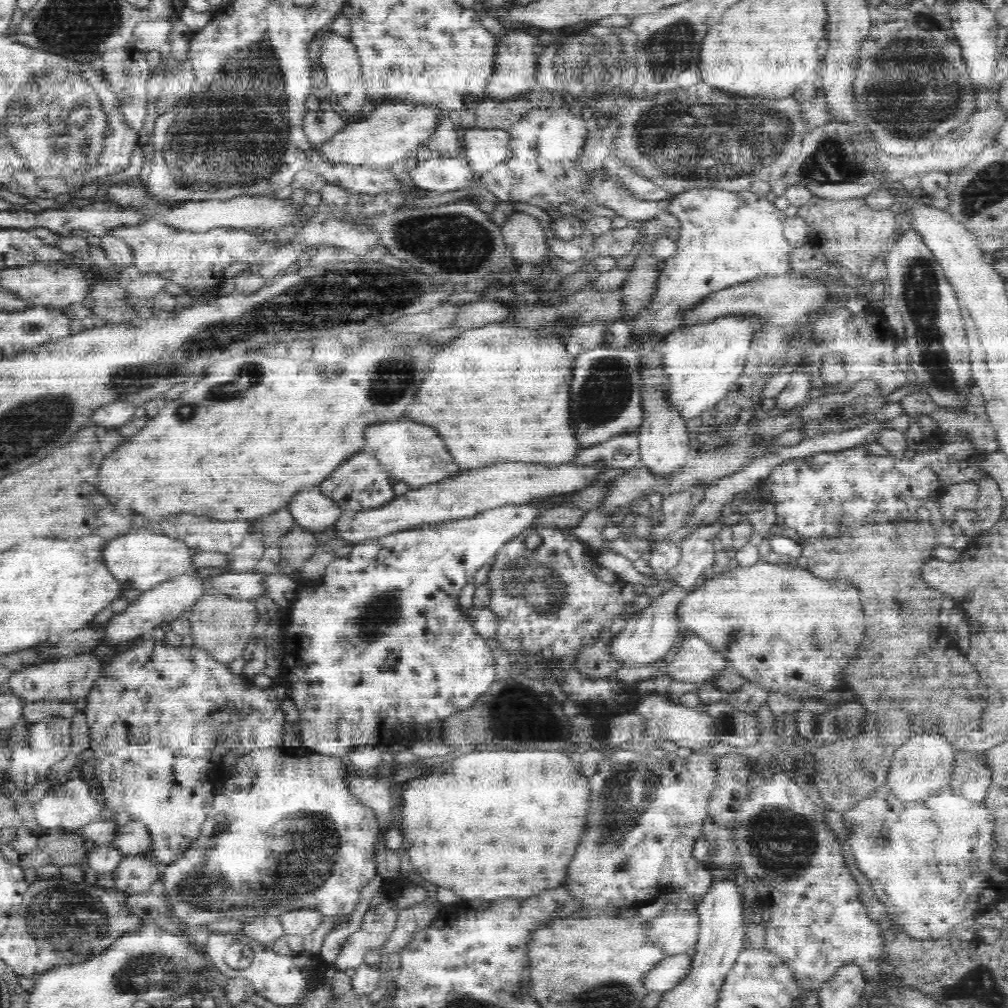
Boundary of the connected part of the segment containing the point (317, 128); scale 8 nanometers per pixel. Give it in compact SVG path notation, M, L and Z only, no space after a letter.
M323 106L318 111L307 111L303 120L303 129L308 140L319 147L346 124L345 116L340 110Z

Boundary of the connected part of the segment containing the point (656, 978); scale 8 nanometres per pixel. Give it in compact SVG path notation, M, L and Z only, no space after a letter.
M688 954L670 955L654 972L650 972L645 980L649 992L665 993L677 987L689 974L694 966L694 958Z

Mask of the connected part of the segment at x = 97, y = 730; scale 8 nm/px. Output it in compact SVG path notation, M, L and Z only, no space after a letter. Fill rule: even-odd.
M148 636L136 638L134 646L124 652L116 654L113 659L106 662L102 676L97 680L96 686L86 696L87 707L85 714L91 731L91 748L96 750L95 758L98 758L97 766L93 772L99 783L99 789L105 797L105 805L114 811L129 810L133 814L133 818L141 820L148 825L153 836L153 848L149 855L159 861L164 867L171 863L183 852L186 852L193 842L200 838L202 827L208 818L209 812L213 807L212 800L206 798L214 798L212 792L212 780L214 780L214 770L216 764L220 764L222 757L227 750L232 750L238 755L256 750L256 748L266 748L278 746L282 742L284 715L282 709L279 709L276 692L274 689L259 688L250 683L242 675L236 675L228 671L227 665L214 660L206 651L198 647L171 647L161 642L154 642Z

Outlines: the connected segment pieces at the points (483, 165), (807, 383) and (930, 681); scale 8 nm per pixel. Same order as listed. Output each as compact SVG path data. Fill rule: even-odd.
M474 126L464 129L462 142L460 142L463 149L460 150L466 154L465 158L471 162L475 172L481 176L508 156L507 139L508 135L505 130Z
M799 365L791 373L791 377L785 388L777 394L777 406L788 412L788 409L796 408L804 404L808 398L808 392L813 387L813 380L805 365Z
M911 513L908 518L902 518L902 520L892 520L890 522L879 522L879 523L872 523L867 524L861 527L856 528L852 532L846 532L843 535L840 535L839 537L830 537L828 540L826 540L824 543L824 548L820 548L820 552L816 552L814 556L808 559L808 566L807 568L810 570L810 572L814 572L816 576L820 576L820 578L842 578L842 576L846 576L846 578L851 578L857 586L861 588L861 601L863 604L863 608L865 609L865 617L867 622L867 641L865 642L865 649L861 652L861 657L859 658L859 661L856 661L852 666L849 668L849 675L846 677L845 684L846 688L850 688L849 690L855 692L855 694L858 694L858 701L862 702L864 706L866 706L866 709L868 709L868 722L865 724L865 733L861 736L857 736L856 739L848 739L845 741L837 741L836 743L829 743L825 744L825 746L816 748L813 750L813 753L815 754L815 767L816 767L816 774L814 776L814 783L815 786L820 790L820 796L823 798L823 802L831 807L834 810L842 810L842 809L848 809L852 805L855 804L856 801L862 800L863 797L870 796L871 793L874 792L874 788L878 788L878 784L887 784L886 781L886 772L890 772L891 767L891 758L894 756L894 752L898 750L898 748L902 748L902 745L906 745L906 742L910 740L910 737L913 737L915 733L924 733L924 732L931 732L932 730L939 730L944 731L946 734L948 734L950 737L952 737L952 742L954 742L954 745L956 747L956 750L960 751L969 751L969 752L986 752L987 750L970 750L972 746L976 746L976 744L988 744L984 738L986 738L986 734L988 732L984 732L986 728L990 728L990 726L986 726L986 724L982 724L982 714L986 714L986 712L983 712L984 709L987 708L987 702L988 702L988 696L986 692L986 687L984 686L982 679L979 678L979 675L976 674L975 668L971 666L970 663L967 662L967 660L964 658L962 654L960 654L955 648L950 648L950 644L948 644L948 639L946 640L942 636L942 628L939 628L939 616L940 612L942 612L942 600L946 596L944 593L932 588L929 584L926 584L924 582L924 579L921 575L921 569L922 566L931 558L933 557L934 548L938 546L942 546L940 542L938 542L938 538L936 538L936 532L938 532L938 528L932 524L931 521L925 521L921 522L919 513Z

